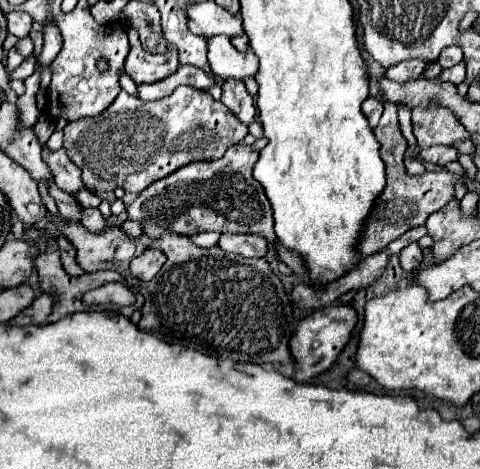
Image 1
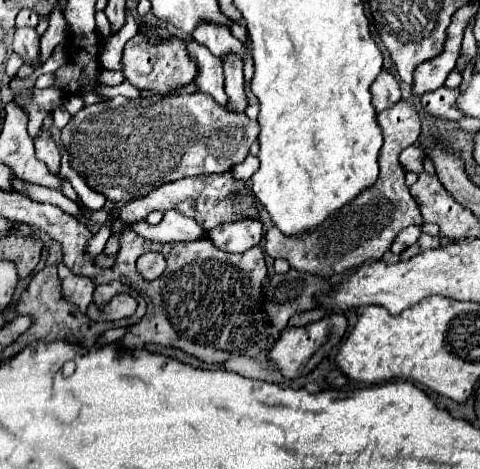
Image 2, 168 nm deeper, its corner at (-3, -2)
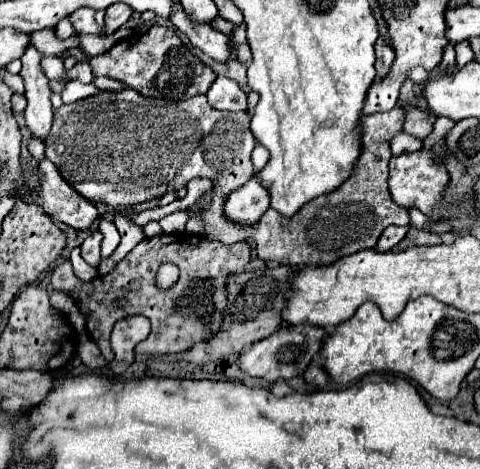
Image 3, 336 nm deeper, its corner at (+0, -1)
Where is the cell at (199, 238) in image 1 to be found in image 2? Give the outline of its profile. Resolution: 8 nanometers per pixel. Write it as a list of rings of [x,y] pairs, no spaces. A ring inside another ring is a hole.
[[[167,210],[165,218],[157,226],[149,224],[133,224],[133,232],[159,240],[159,242],[177,242],[177,240],[197,240],[205,236],[205,230],[197,226],[197,222],[179,210]]]

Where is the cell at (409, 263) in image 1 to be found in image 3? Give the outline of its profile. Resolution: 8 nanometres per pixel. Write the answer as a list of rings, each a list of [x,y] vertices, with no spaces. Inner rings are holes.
[[[410,229],[408,235],[398,243],[398,249],[404,251],[404,249],[410,249],[410,247],[416,247],[416,245],[440,245],[442,239],[440,235],[436,233],[428,233],[428,231],[418,231],[418,229]]]

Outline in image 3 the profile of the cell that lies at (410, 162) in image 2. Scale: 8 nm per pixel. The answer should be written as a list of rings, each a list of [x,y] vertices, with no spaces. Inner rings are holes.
[[[404,132],[396,135],[390,142],[390,147],[393,155],[400,155],[402,153],[413,153],[420,150],[422,146],[422,141]]]

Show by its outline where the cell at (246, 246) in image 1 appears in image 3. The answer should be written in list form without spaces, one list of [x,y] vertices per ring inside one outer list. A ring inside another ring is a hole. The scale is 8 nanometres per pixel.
[[[252,177],[246,185],[230,193],[224,205],[224,217],[236,225],[252,227],[260,221],[264,211],[270,207],[268,197],[270,195],[266,193],[266,189],[262,189],[262,185],[258,185],[258,181],[254,181]]]

